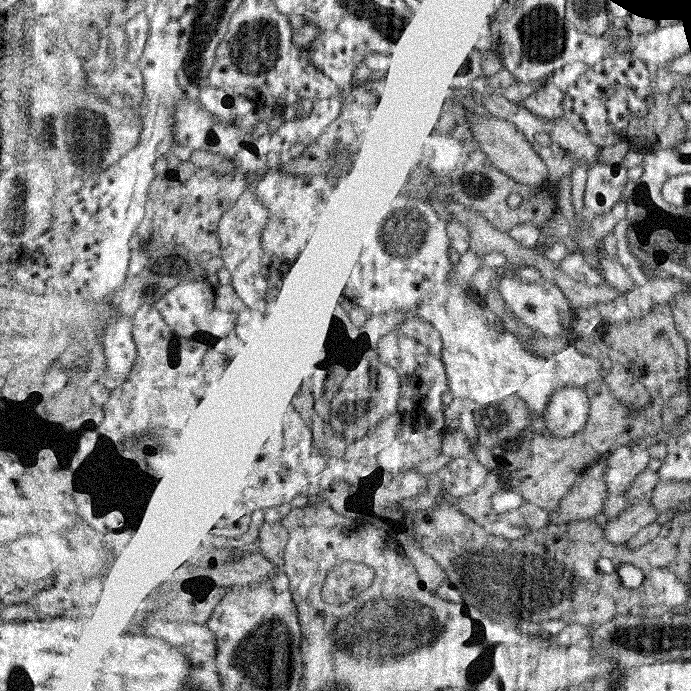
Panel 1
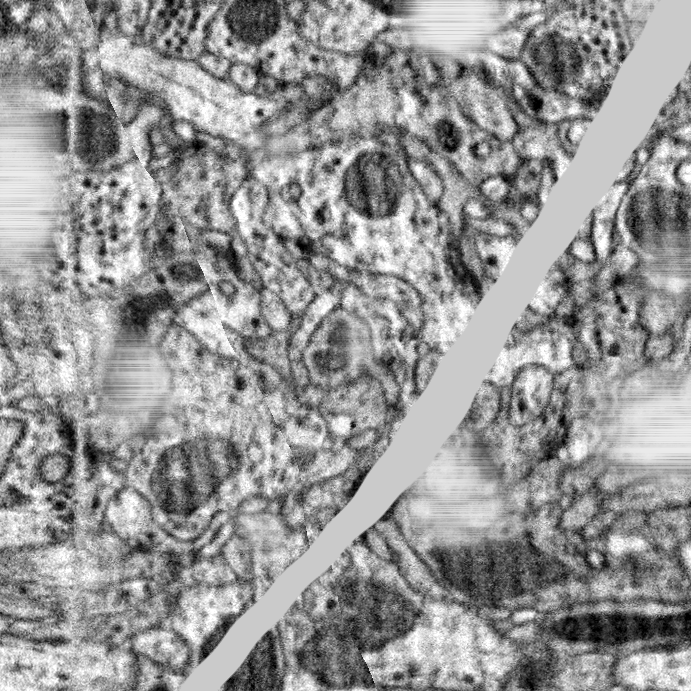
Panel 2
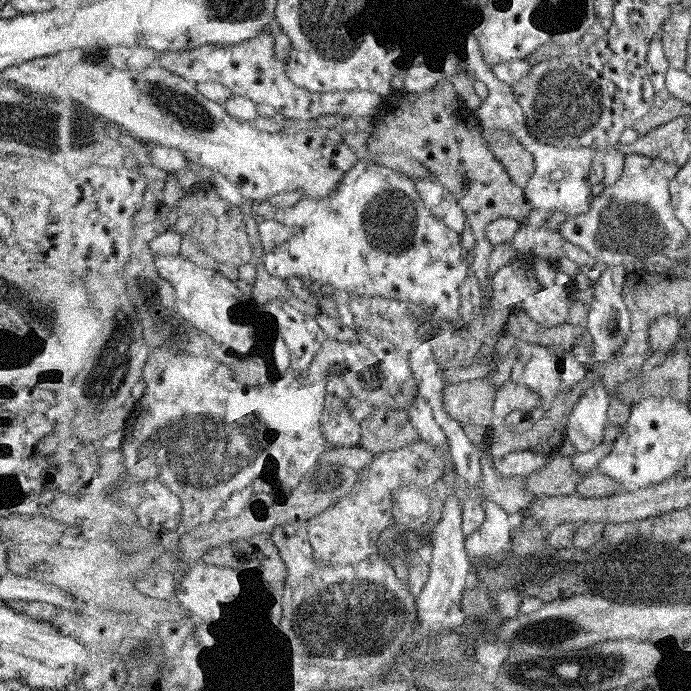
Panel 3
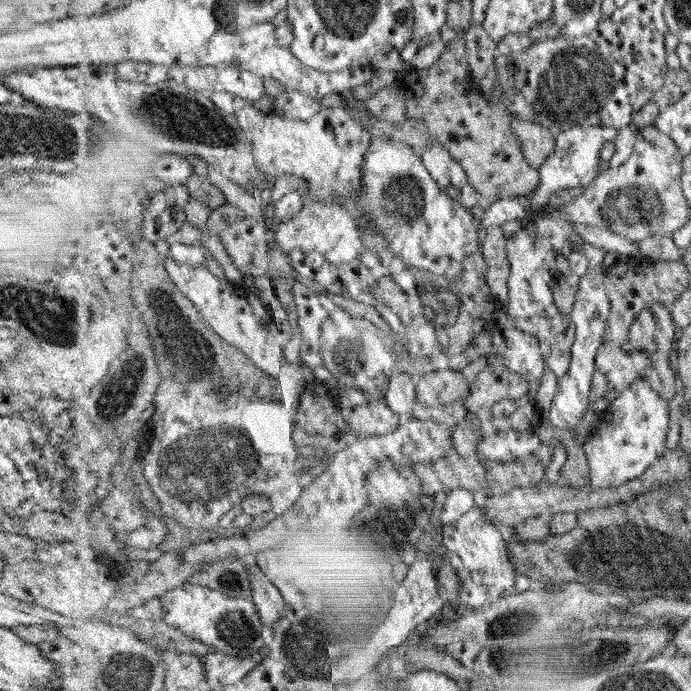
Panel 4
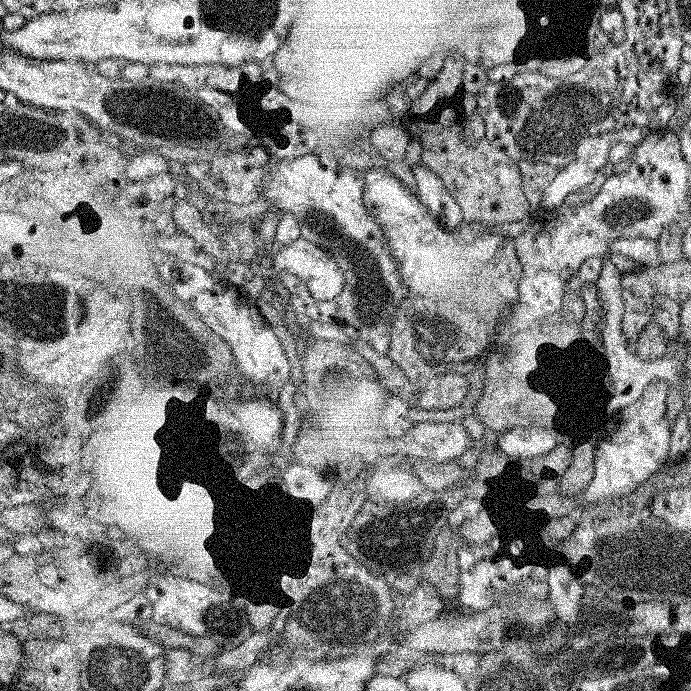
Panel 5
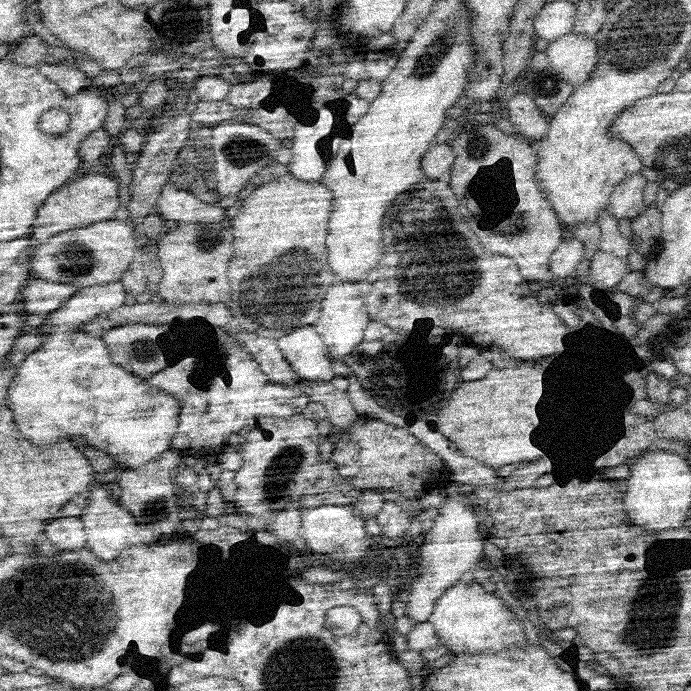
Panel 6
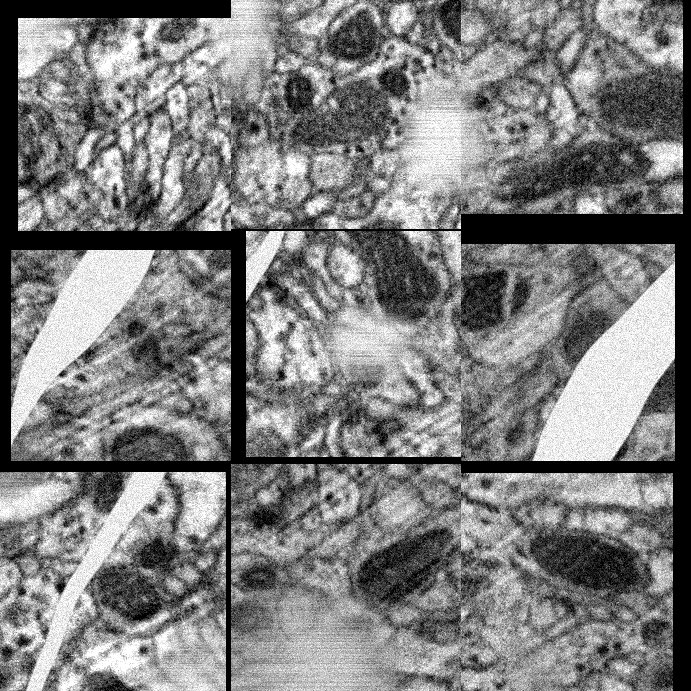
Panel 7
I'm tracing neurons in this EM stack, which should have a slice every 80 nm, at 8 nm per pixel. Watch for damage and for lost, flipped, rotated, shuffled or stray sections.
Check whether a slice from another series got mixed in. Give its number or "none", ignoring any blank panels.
6

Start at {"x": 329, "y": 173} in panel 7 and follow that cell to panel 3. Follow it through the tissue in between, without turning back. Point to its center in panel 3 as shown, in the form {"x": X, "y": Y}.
{"x": 520, "y": 162}

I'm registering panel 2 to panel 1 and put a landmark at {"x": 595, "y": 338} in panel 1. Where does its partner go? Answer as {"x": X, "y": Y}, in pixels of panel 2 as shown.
{"x": 563, "y": 324}

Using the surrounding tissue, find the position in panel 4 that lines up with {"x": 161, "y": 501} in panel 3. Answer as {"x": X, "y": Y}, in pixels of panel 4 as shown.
{"x": 148, "y": 525}

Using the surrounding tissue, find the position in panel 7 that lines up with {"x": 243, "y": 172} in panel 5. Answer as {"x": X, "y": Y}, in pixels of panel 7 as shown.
{"x": 10, "y": 627}

